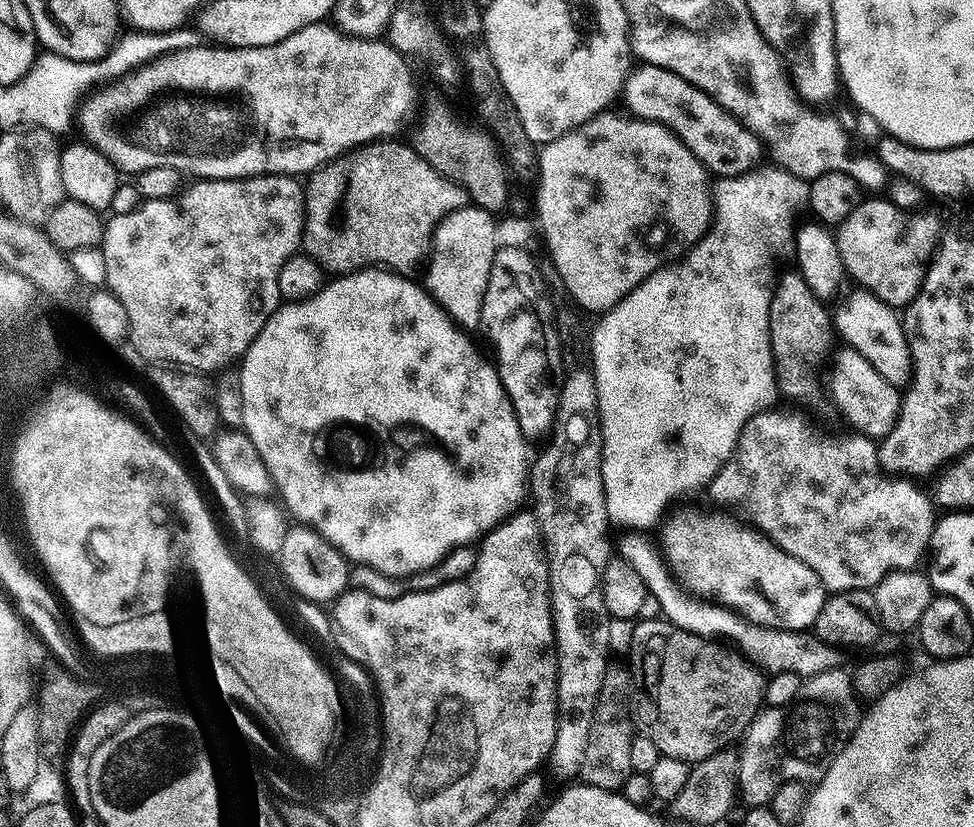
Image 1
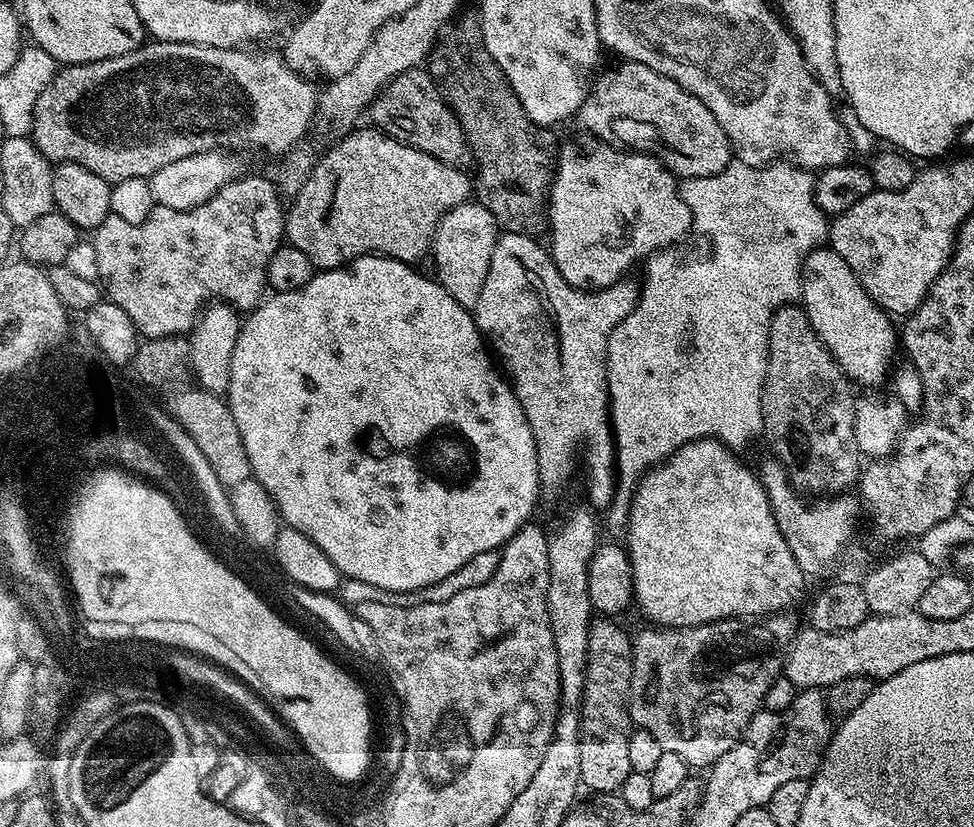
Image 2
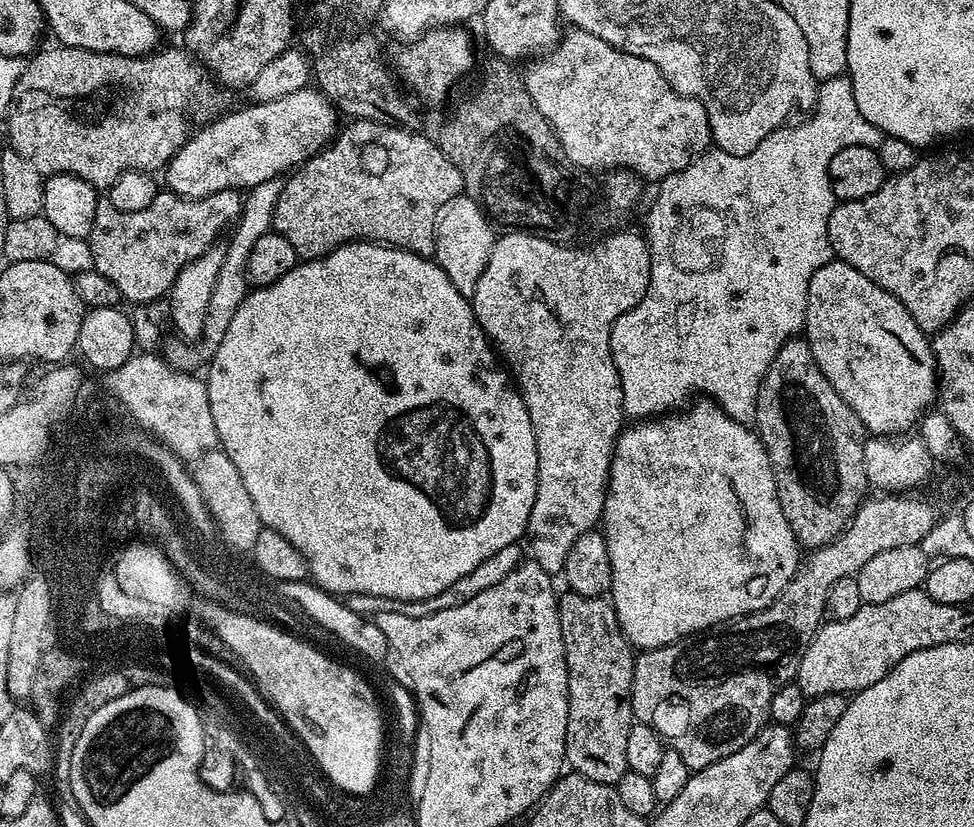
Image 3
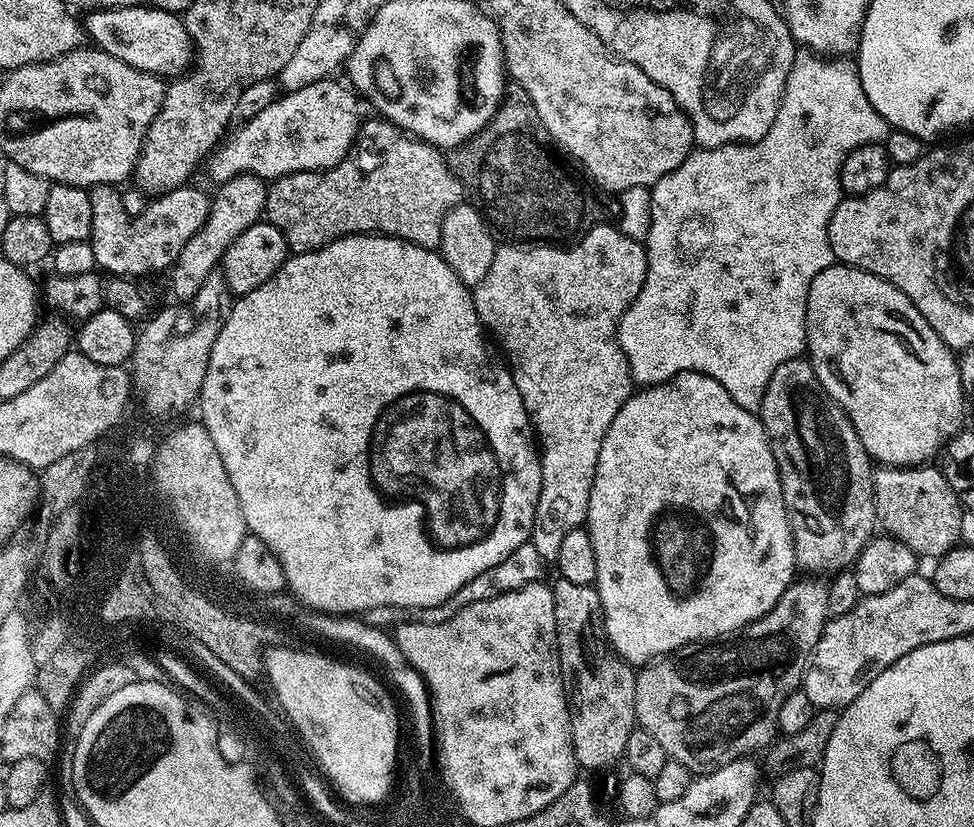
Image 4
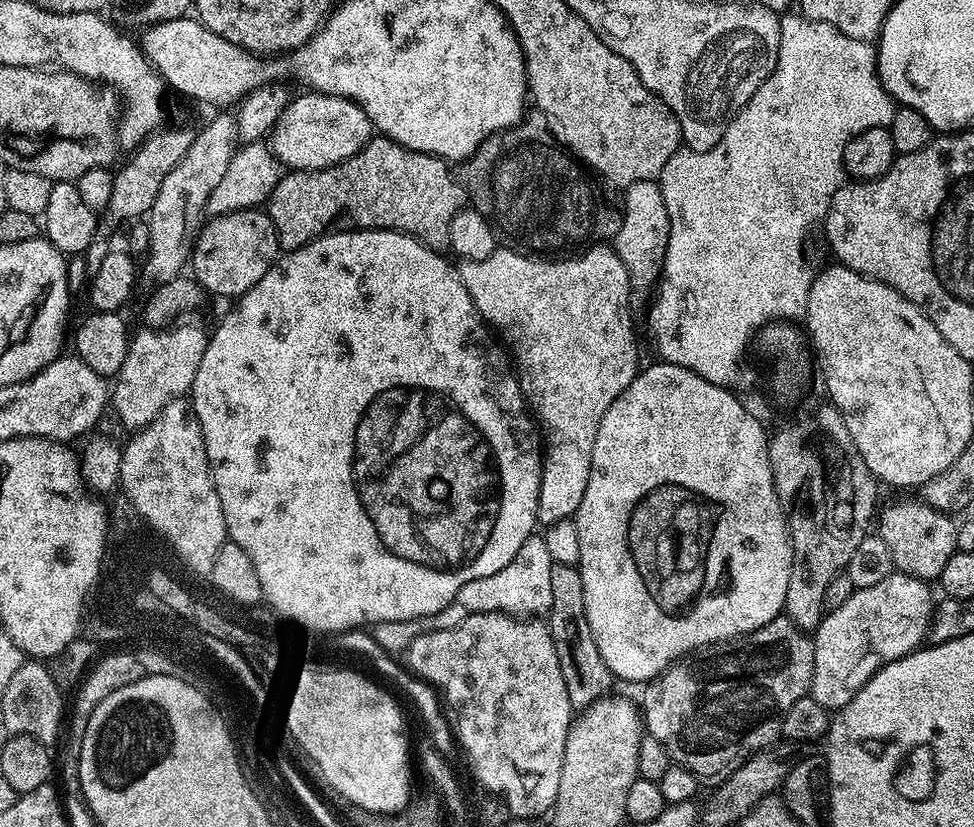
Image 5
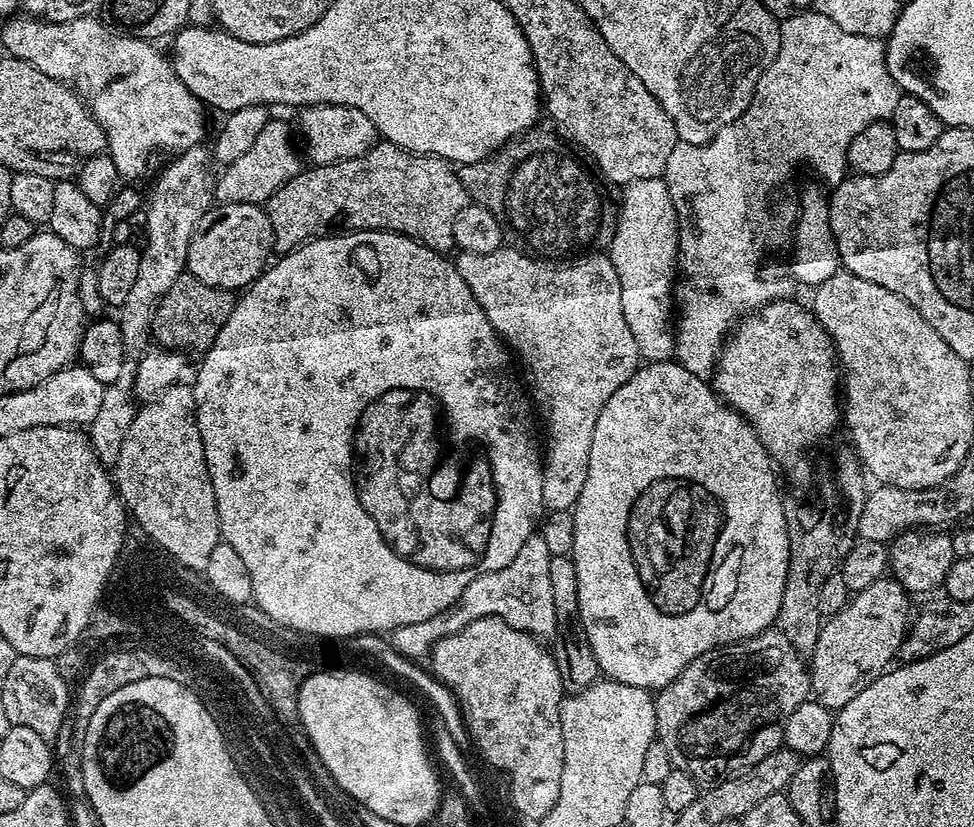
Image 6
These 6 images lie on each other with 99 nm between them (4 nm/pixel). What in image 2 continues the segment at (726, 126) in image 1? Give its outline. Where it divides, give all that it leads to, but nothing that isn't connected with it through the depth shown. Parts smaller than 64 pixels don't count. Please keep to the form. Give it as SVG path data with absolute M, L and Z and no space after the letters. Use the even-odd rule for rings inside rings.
M620 62L617 68L601 76L599 73L579 110L579 120L584 130L610 144L638 152L654 150L680 178L718 176L733 163L732 142L718 124L718 118L678 82L645 64Z

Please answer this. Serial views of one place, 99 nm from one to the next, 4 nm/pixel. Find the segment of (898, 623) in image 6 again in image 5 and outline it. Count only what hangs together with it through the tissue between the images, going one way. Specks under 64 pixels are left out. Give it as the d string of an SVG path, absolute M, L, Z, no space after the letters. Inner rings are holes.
M893 571L882 582L852 591L850 598L838 606L838 610L827 613L814 629L814 674L812 675L811 696L824 708L843 710L851 700L870 682L870 678L890 662L909 656L925 643L932 626L934 599L925 581Z

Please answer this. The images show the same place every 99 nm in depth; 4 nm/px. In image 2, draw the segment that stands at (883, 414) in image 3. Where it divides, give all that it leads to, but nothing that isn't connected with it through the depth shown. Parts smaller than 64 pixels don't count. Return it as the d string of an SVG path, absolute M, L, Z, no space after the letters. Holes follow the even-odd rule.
M817 246L804 257L802 307L810 318L810 326L849 381L857 380L872 390L887 376L889 379L896 342L898 346L897 325L896 328L892 325L893 317L860 285L854 270L830 246Z

